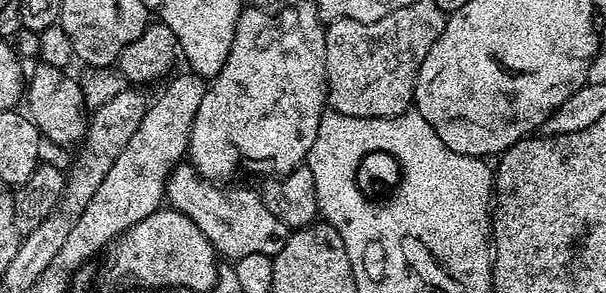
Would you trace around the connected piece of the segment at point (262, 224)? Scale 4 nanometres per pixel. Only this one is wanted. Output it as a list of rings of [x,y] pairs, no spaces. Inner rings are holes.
[[[183,161],[171,171],[167,179],[165,199],[170,210],[185,213],[185,217],[189,217],[193,225],[205,233],[205,237],[209,237],[213,249],[224,260],[234,261],[249,253],[265,253],[272,257],[281,253],[289,234],[287,224],[269,213],[258,190],[227,186],[231,185],[220,185],[196,175],[190,162]]]

